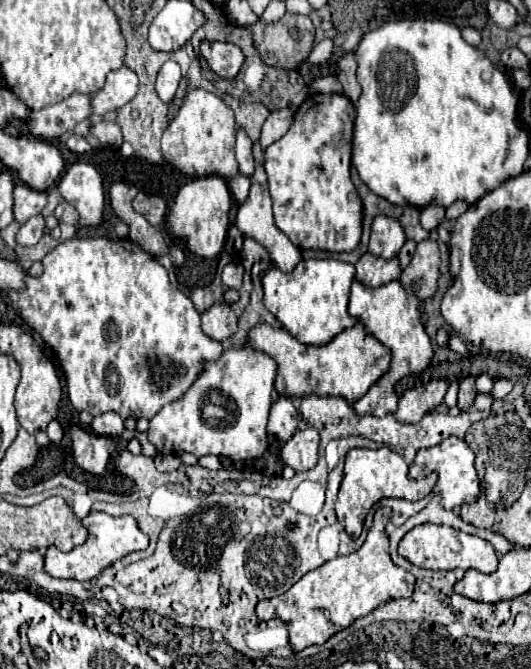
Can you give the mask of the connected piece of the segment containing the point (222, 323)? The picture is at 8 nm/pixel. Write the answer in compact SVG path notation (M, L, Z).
M218 303L202 313L202 329L216 341L224 341L232 337L238 329L238 317L230 305Z

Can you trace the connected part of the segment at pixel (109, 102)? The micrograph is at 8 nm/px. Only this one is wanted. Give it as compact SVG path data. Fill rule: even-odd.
M122 65L120 69L110 71L104 87L92 95L92 113L102 117L124 107L136 95L138 85L138 75L132 69Z

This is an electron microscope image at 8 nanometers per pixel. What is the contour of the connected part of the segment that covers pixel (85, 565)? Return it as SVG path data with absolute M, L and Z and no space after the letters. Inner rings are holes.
M88 513L82 519L82 525L88 529L86 543L74 547L70 553L62 553L56 547L48 547L44 555L44 571L56 579L76 579L76 581L90 581L94 579L102 569L112 565L114 561L122 559L124 555L132 551L142 551L148 547L148 535L144 535L134 517L122 515L112 517L108 513Z

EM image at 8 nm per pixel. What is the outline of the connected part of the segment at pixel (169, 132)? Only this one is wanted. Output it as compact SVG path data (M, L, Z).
M192 89L170 121L162 135L162 155L168 163L172 163L178 171L190 177L218 175L224 179L232 179L238 173L238 163L234 157L234 141L236 141L236 125L234 113L224 105L224 101L204 89Z

